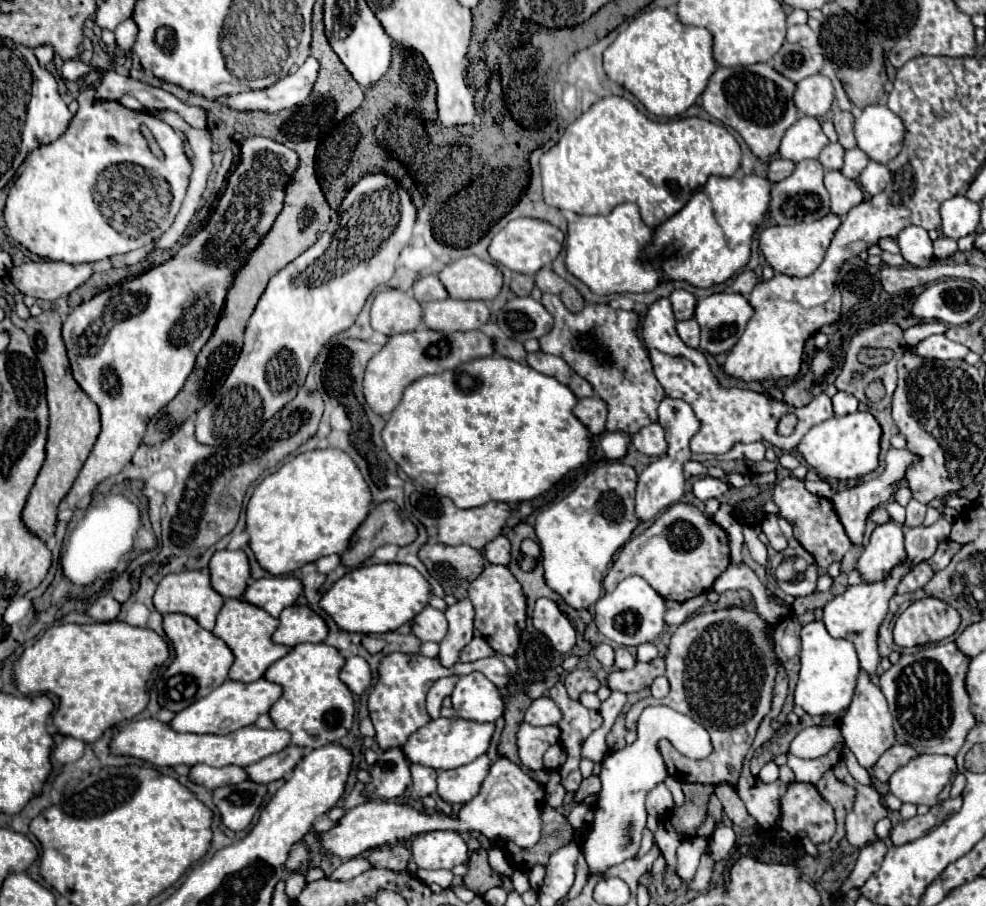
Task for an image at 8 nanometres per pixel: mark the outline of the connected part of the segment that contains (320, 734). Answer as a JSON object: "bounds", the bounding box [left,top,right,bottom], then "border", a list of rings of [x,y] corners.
{"bounds":[264,642,354,748],"border":[[[324,642],[298,644],[288,656],[266,670],[264,678],[284,688],[282,698],[270,708],[270,716],[276,728],[284,728],[292,734],[292,744],[320,748],[328,742],[338,742],[350,732],[354,724],[354,698],[350,688],[338,678],[344,662],[344,656]]]}

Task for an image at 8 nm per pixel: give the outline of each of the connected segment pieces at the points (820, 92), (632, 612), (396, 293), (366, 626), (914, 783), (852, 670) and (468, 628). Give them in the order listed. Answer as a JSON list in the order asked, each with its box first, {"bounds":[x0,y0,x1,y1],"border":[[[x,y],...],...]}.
[{"bounds":[794,74,834,118],"border":[[[824,74],[810,76],[798,82],[794,100],[796,100],[796,108],[800,114],[816,116],[816,118],[824,116],[834,102],[834,86],[830,78],[826,78]]]},{"bounds":[596,576,664,646],"border":[[[628,576],[624,578],[614,592],[602,596],[596,602],[596,626],[598,630],[620,646],[638,646],[644,642],[654,642],[662,628],[664,628],[664,598],[642,578],[642,576]]]},{"bounds":[372,290,422,336],"border":[[[386,290],[374,298],[372,328],[386,336],[412,332],[422,326],[422,304],[402,290]]]},{"bounds":[320,564,432,634],"border":[[[372,564],[360,566],[340,578],[320,600],[320,606],[346,632],[384,634],[400,628],[420,614],[432,598],[430,582],[408,564]]]},{"bounds":[890,754,956,806],"border":[[[920,754],[904,768],[892,774],[890,792],[902,802],[934,806],[948,798],[948,788],[956,776],[956,762],[952,756]]]},{"bounds":[796,622,860,716],"border":[[[810,622],[800,632],[802,650],[800,650],[800,678],[796,686],[796,704],[802,706],[810,716],[814,714],[836,714],[846,710],[852,702],[856,680],[860,674],[860,662],[856,648],[850,640],[832,638],[822,622]]]},{"bounds":[438,598,474,668],"border":[[[468,598],[460,600],[458,604],[450,606],[446,610],[448,618],[448,634],[440,642],[440,654],[438,660],[444,668],[452,668],[460,658],[460,650],[472,640],[472,630],[474,630],[474,608]]]}]

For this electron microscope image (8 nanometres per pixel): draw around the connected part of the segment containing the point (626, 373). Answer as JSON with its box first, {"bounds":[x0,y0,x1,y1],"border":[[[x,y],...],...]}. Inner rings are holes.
{"bounds":[540,294,664,434],"border":[[[544,294],[542,304],[552,312],[554,328],[540,338],[540,350],[560,356],[576,374],[594,386],[596,394],[608,404],[606,430],[636,434],[640,428],[654,424],[664,388],[652,378],[652,364],[644,362],[644,346],[634,336],[636,312],[614,310],[608,304],[586,304],[582,312],[572,314],[556,294]]]}

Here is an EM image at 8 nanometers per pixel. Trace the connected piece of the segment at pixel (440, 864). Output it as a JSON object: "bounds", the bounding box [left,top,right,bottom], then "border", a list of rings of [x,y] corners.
{"bounds":[412,830,468,870],"border":[[[436,830],[414,838],[412,858],[418,864],[418,868],[452,870],[454,866],[464,864],[468,860],[468,848],[458,832]]]}

